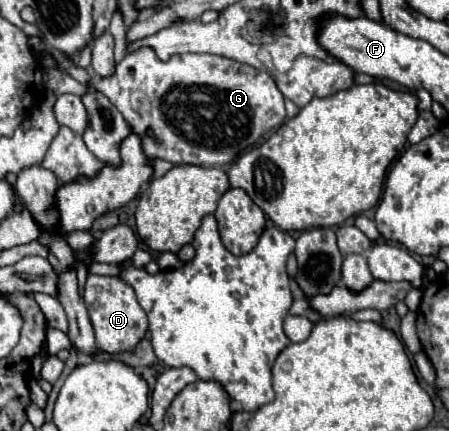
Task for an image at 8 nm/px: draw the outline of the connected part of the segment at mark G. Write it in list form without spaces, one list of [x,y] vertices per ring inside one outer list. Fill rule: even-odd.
[[[143,46],[129,52],[115,66],[111,76],[99,78],[95,90],[105,94],[123,114],[129,128],[141,136],[141,148],[147,158],[161,158],[173,164],[225,166],[245,152],[245,148],[255,146],[265,132],[279,128],[285,120],[283,94],[267,72],[215,54],[173,54],[163,62],[149,46]],[[147,130],[151,130],[153,136],[147,136]]]

